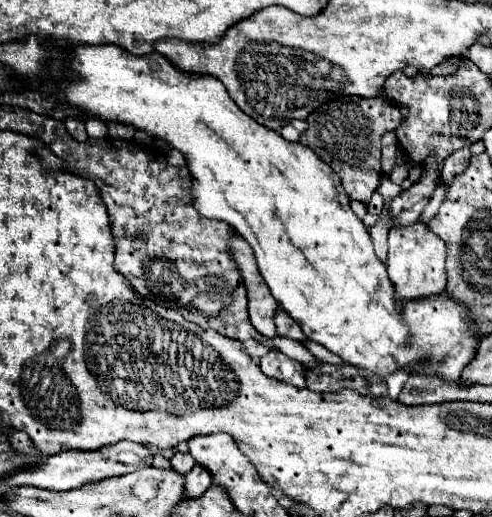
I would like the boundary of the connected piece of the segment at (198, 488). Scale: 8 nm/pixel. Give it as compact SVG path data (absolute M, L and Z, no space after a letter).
M195 465L189 475L185 475L185 499L197 499L211 487L211 475L201 465Z

